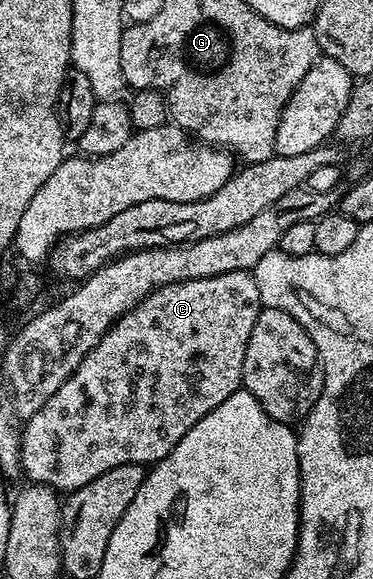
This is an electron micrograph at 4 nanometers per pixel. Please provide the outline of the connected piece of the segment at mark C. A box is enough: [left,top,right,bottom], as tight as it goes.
[20,272,262,494]

